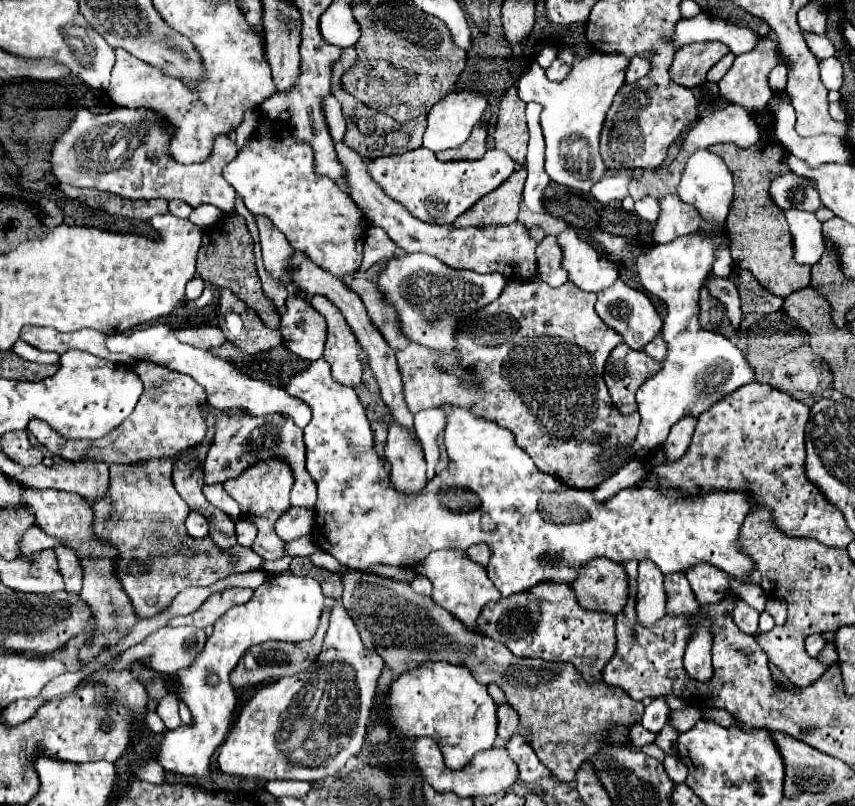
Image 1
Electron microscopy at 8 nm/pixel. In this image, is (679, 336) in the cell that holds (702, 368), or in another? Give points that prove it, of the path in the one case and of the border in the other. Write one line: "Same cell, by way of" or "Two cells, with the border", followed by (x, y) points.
Same cell, by way of (701, 345)

